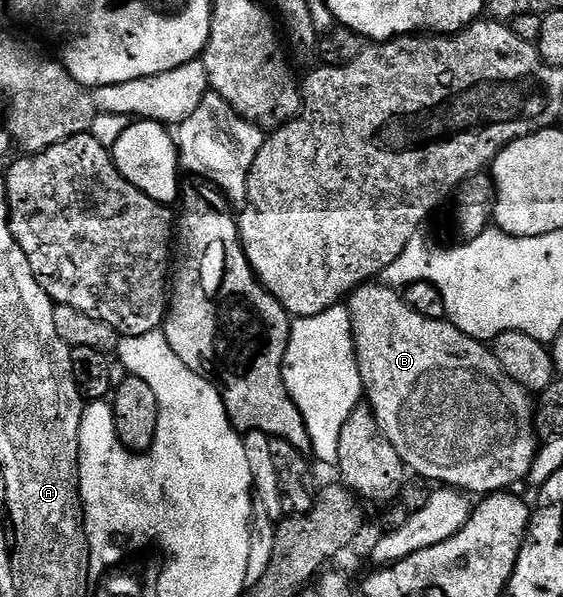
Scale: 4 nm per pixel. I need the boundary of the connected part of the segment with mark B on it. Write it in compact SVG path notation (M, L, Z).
M379 283L360 285L349 297L353 339L355 340L355 358L361 371L361 383L366 404L370 405L371 410L375 413L375 418L385 435L385 439L389 439L389 443L393 443L393 447L397 447L397 455L401 455L404 465L412 474L420 473L427 481L439 481L435 483L462 491L467 495L472 495L471 493L479 493L478 495L501 493L515 487L511 485L517 484L518 481L525 480L535 465L535 452L539 449L539 441L535 438L535 433L537 434L537 405L532 394L528 393L525 387L517 384L503 370L494 352L484 342L465 335L456 325L446 319L438 321L437 319L425 319L425 315L417 315L417 311L413 311L413 307L409 307L409 303L404 301L402 296L390 285L386 283L375 284Z

